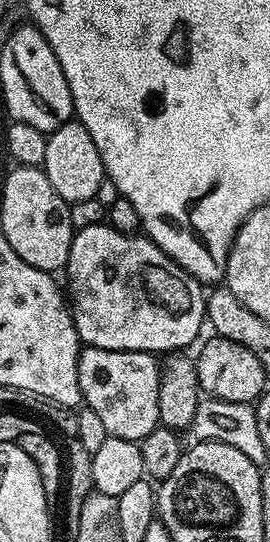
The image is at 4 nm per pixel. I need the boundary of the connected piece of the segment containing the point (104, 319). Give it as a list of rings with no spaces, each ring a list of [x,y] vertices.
[[[108,223],[102,225],[85,225],[76,230],[73,234],[73,242],[71,243],[71,251],[69,258],[63,270],[64,276],[69,276],[69,289],[67,285],[67,297],[71,302],[71,312],[73,322],[75,323],[75,331],[82,342],[91,343],[100,349],[110,349],[111,351],[135,351],[136,353],[151,353],[154,355],[169,355],[174,351],[185,351],[189,344],[196,339],[201,333],[201,324],[206,324],[205,316],[205,298],[206,290],[200,281],[196,281],[187,271],[183,271],[183,267],[179,267],[173,262],[163,250],[157,246],[150,237],[138,235],[134,233],[124,233],[115,230]]]

